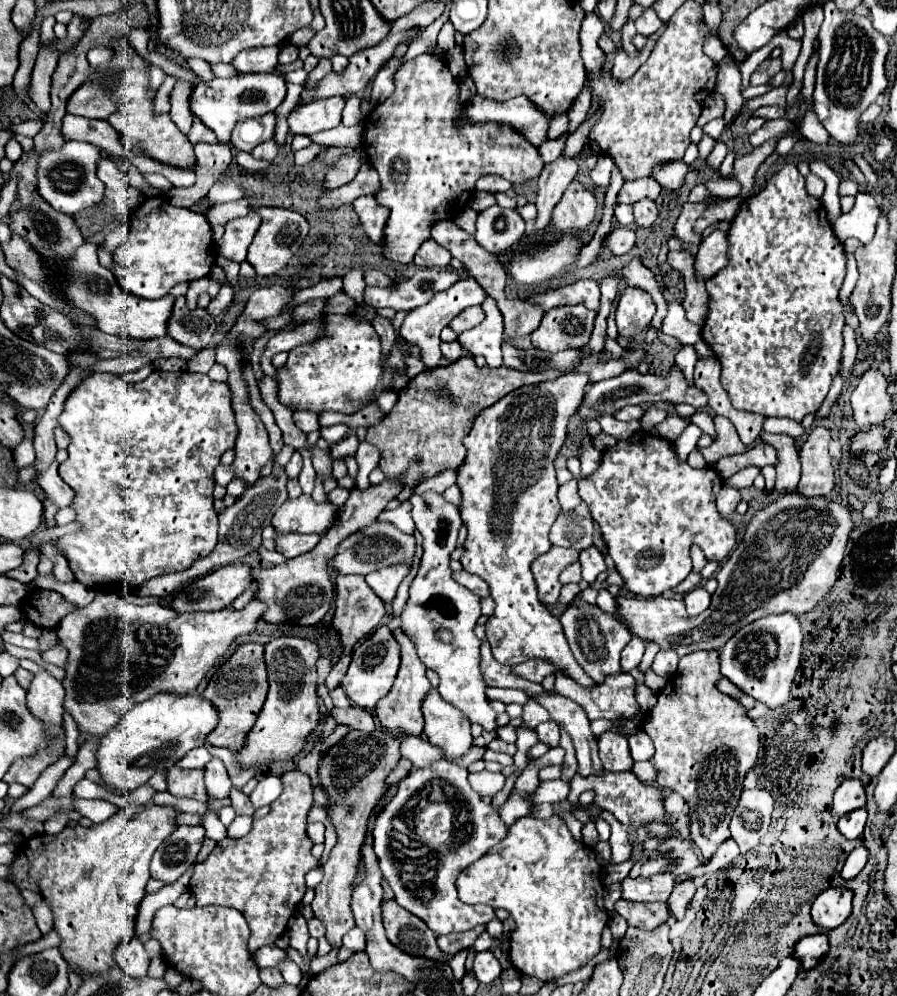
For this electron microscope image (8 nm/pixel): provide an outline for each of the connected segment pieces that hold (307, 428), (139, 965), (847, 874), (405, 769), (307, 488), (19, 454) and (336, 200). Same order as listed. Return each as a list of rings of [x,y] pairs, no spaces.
[[[294,414],[293,421],[295,425],[306,434],[319,430],[317,414]]]
[[[137,936],[115,948],[115,960],[125,970],[125,974],[131,974],[131,978],[139,978],[147,974],[149,956],[143,950],[143,942]]]
[[[857,846],[857,848],[847,856],[845,866],[843,866],[843,870],[841,870],[841,878],[843,878],[843,880],[853,880],[853,878],[863,870],[865,862],[867,862],[867,848]]]
[[[403,758],[403,760],[399,762],[399,768],[395,770],[395,774],[391,774],[391,778],[387,778],[387,786],[389,786],[389,784],[393,784],[393,782],[399,782],[401,778],[405,778],[405,776],[409,774],[409,770],[411,770],[411,768],[413,768],[413,764],[411,764],[409,760],[405,760],[405,758]]]
[[[302,448],[298,450],[303,459],[303,468],[298,477],[299,484],[302,488],[302,492],[311,496],[314,490],[315,483],[315,470],[312,465],[312,453],[308,448]]]
[[[23,438],[17,448],[13,450],[15,454],[15,462],[17,462],[17,468],[23,468],[23,466],[29,466],[35,462],[35,448],[33,448],[33,440],[31,438]]]
[[[365,162],[365,164],[359,168],[357,176],[355,176],[349,184],[345,184],[345,186],[341,186],[341,188],[337,188],[337,190],[327,192],[327,194],[319,200],[319,208],[325,210],[325,208],[337,208],[337,206],[341,206],[341,204],[351,204],[351,202],[353,202],[355,198],[359,198],[359,196],[377,194],[377,190],[379,190],[377,170],[375,170],[369,162]]]

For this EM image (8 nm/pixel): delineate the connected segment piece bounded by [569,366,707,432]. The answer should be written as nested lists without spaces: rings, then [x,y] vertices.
[[[677,366],[671,368],[669,372],[665,372],[663,376],[655,376],[655,374],[645,374],[643,376],[637,370],[627,370],[627,374],[621,374],[619,378],[611,378],[611,380],[603,380],[603,382],[597,382],[597,384],[587,386],[585,398],[583,398],[583,402],[579,404],[577,412],[571,418],[569,432],[573,432],[575,428],[585,428],[585,424],[589,420],[599,420],[605,414],[615,416],[615,412],[619,412],[621,408],[625,408],[629,404],[649,406],[651,402],[653,404],[655,402],[671,402],[671,404],[685,402],[685,404],[695,406],[697,410],[701,410],[701,408],[707,406],[707,396],[703,392],[699,392],[695,386],[693,388],[687,388],[685,378],[683,378],[683,372]]]

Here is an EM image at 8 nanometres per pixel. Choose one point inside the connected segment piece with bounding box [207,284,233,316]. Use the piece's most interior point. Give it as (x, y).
(220, 303)

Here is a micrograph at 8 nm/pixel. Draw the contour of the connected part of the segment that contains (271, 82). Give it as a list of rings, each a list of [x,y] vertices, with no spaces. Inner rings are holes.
[[[239,74],[237,78],[215,78],[211,82],[199,82],[189,98],[191,112],[201,118],[215,134],[219,142],[229,142],[231,130],[239,120],[259,118],[273,112],[285,98],[285,78],[279,74]]]

